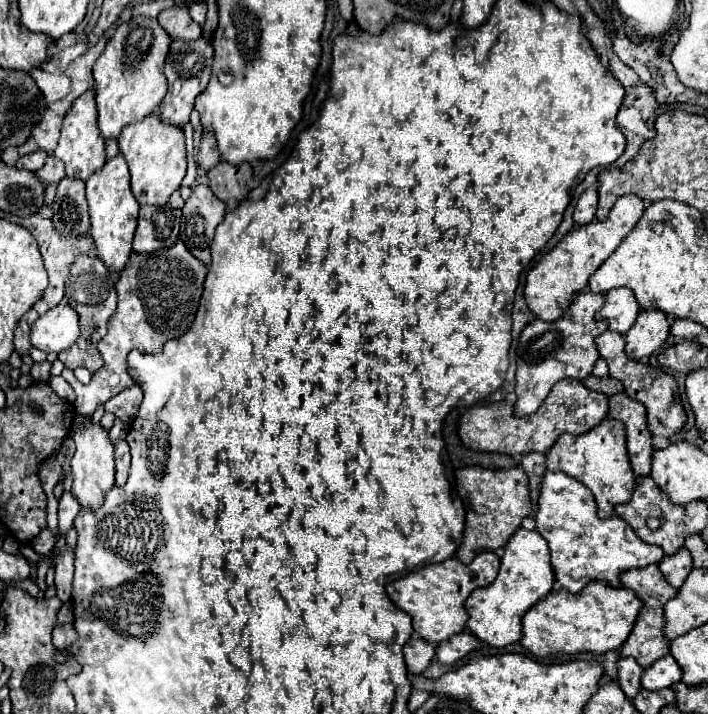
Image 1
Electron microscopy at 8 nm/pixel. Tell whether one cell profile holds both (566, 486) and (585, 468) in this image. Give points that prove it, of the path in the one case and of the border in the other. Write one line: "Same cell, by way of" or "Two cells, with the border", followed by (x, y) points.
Two cells, with the border (547, 470), (561, 471), (584, 483), (594, 494), (597, 512), (602, 519), (609, 519), (614, 515)

